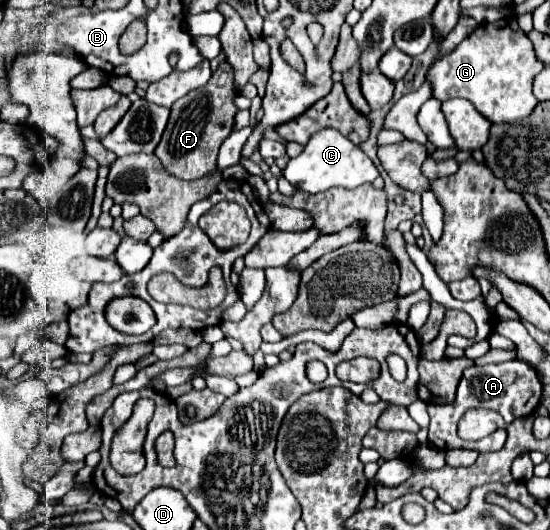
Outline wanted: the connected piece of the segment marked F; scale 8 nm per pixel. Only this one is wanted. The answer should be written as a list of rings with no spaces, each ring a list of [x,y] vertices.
[[[222,62],[204,88],[186,94],[172,106],[168,126],[154,154],[160,158],[164,170],[174,178],[196,180],[214,170],[218,148],[230,136],[236,114],[236,106],[232,102],[232,98],[236,96],[232,76],[234,74],[230,74],[230,66]]]

